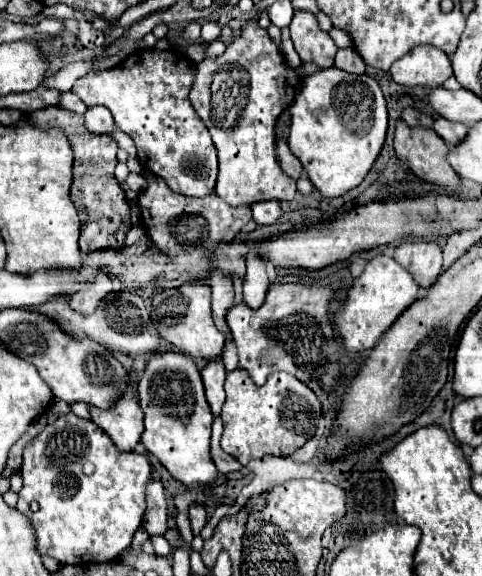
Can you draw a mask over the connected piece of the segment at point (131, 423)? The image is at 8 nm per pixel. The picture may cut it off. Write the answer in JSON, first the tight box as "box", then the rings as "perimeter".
{"box":[91,387,143,451],"perimeter":[[[133,387],[109,411],[91,407],[91,421],[109,435],[119,451],[133,451],[143,433],[143,411],[133,395]]]}

